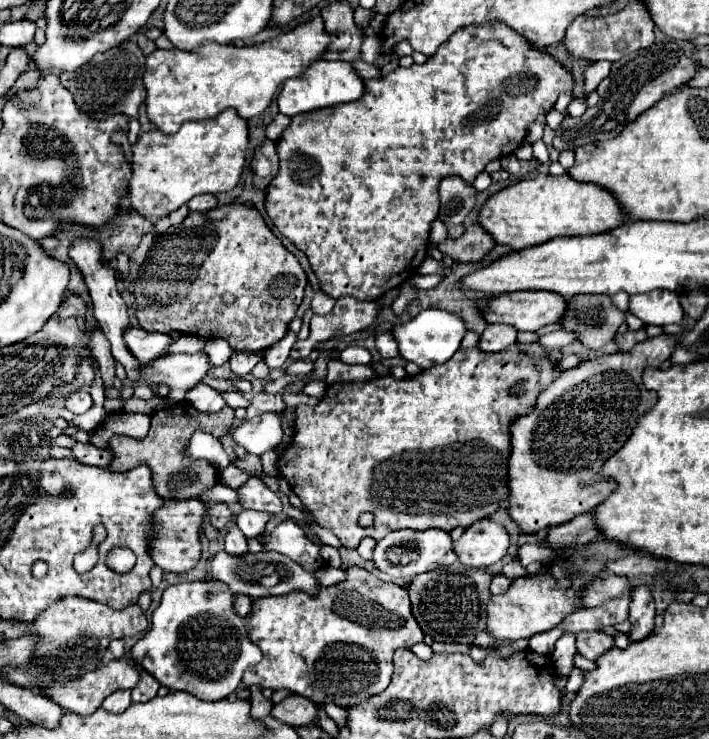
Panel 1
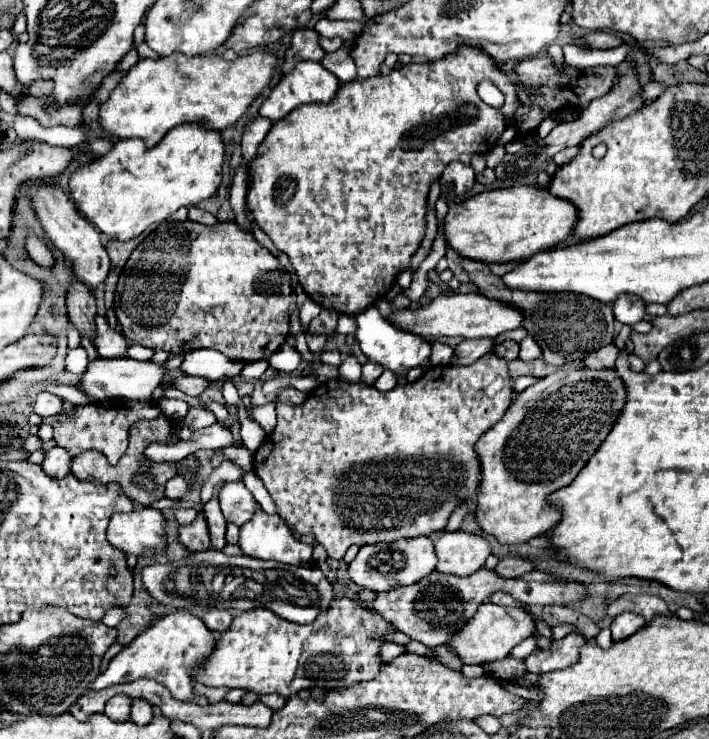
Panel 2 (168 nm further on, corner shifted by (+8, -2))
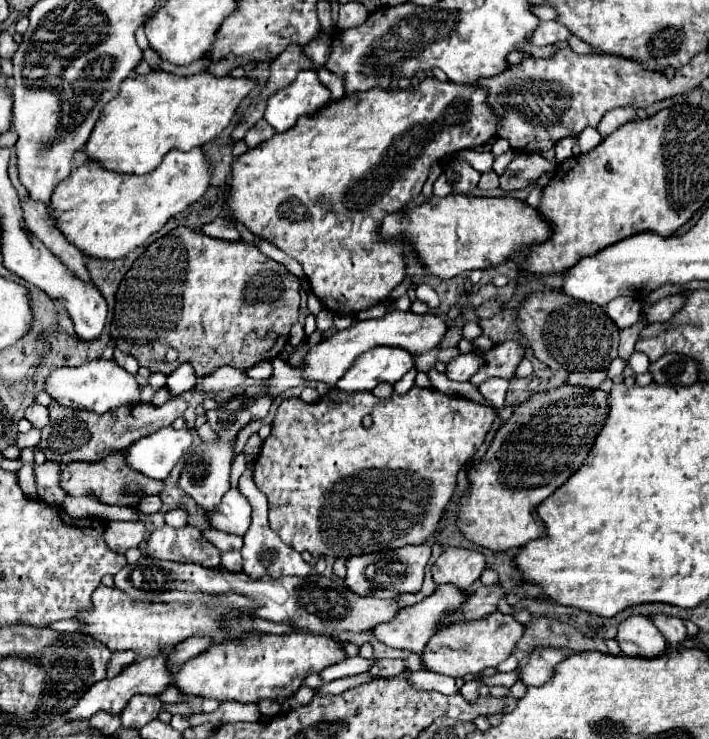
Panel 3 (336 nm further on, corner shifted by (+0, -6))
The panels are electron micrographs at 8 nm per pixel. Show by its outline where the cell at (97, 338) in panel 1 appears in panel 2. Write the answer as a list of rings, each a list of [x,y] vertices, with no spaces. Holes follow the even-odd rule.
[[[74,280],[70,290],[68,290],[68,314],[70,314],[70,322],[72,326],[76,326],[76,330],[80,332],[82,338],[94,342],[96,338],[96,300],[92,290],[88,290],[88,286],[84,286],[80,280]]]

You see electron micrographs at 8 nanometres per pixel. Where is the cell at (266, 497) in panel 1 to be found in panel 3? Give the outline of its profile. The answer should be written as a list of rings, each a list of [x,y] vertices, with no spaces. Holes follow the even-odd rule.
[[[230,488],[224,494],[220,506],[204,514],[210,528],[220,530],[220,532],[242,536],[250,526],[250,506],[248,506],[248,500],[242,498],[238,488]]]

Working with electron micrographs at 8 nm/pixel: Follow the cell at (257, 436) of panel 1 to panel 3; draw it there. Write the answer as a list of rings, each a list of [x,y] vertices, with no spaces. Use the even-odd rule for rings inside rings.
[[[166,426],[130,444],[124,450],[124,460],[128,468],[140,474],[154,480],[164,480],[180,456],[190,450],[190,444],[192,436],[188,430]]]

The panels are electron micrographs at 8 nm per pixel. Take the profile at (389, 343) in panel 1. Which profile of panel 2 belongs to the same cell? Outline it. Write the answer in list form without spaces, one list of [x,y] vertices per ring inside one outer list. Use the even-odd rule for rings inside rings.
[[[368,360],[368,362],[362,366],[362,382],[372,384],[372,382],[382,374],[382,372],[384,372],[384,366],[380,366],[380,364]]]

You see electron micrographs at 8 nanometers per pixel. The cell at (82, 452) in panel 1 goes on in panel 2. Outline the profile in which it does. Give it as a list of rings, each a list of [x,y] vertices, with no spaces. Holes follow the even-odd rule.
[[[52,448],[48,450],[42,466],[44,466],[44,472],[50,474],[52,478],[64,478],[70,474],[72,454],[66,448]]]

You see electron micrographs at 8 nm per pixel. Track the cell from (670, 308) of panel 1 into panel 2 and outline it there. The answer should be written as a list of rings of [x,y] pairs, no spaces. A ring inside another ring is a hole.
[[[622,294],[614,302],[614,314],[616,314],[616,320],[620,320],[622,324],[630,324],[630,326],[638,324],[648,316],[646,302],[636,294]]]

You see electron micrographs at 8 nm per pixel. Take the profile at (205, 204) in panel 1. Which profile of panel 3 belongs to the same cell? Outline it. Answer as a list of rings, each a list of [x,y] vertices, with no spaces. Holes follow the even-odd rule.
[[[216,218],[214,222],[206,224],[206,226],[202,228],[202,232],[204,232],[206,236],[218,238],[218,240],[228,240],[228,242],[238,242],[238,240],[240,240],[240,234],[238,234],[236,226],[234,226],[230,220],[226,220],[226,218]]]

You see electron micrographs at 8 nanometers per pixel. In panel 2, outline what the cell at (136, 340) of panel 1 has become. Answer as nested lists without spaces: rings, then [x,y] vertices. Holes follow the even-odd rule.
[[[96,316],[96,326],[98,326],[98,336],[96,336],[96,350],[102,358],[120,358],[126,354],[128,344],[124,342],[124,334],[108,324],[104,316]]]

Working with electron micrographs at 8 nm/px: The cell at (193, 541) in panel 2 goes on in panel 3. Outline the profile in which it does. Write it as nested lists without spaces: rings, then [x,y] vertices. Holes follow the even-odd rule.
[[[162,526],[154,530],[146,542],[146,556],[154,560],[194,562],[204,568],[220,566],[220,552],[200,540],[200,530],[194,526]]]

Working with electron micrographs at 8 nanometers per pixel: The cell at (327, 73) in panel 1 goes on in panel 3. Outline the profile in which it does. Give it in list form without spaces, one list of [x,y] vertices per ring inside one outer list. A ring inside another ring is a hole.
[[[304,70],[286,88],[268,98],[264,120],[276,130],[290,130],[300,116],[314,116],[330,102],[330,92],[318,82],[314,70]]]

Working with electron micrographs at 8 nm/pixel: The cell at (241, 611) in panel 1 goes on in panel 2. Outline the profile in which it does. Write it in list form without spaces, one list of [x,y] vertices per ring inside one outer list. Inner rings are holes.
[[[208,610],[202,620],[204,624],[210,628],[210,630],[220,630],[220,632],[226,632],[232,624],[232,610]]]

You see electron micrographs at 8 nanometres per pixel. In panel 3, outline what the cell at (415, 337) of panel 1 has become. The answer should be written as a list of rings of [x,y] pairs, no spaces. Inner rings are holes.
[[[376,346],[360,354],[346,374],[336,382],[336,388],[354,392],[372,392],[378,384],[396,384],[408,370],[414,368],[414,356],[400,348]]]

